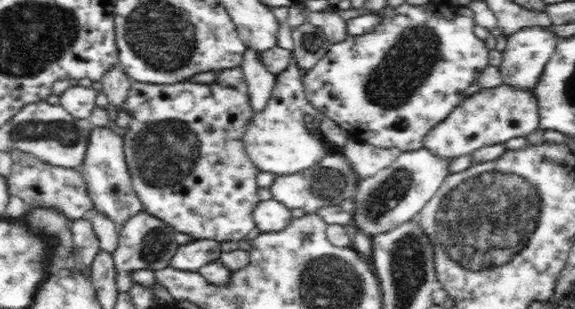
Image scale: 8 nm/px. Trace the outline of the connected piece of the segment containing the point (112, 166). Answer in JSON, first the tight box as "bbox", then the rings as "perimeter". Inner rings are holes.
{"bbox":[76,127,143,227],"perimeter":[[[112,127],[93,128],[86,147],[84,162],[76,169],[83,174],[94,208],[120,227],[135,214],[143,211],[141,200],[132,186],[124,154],[124,139]]]}

